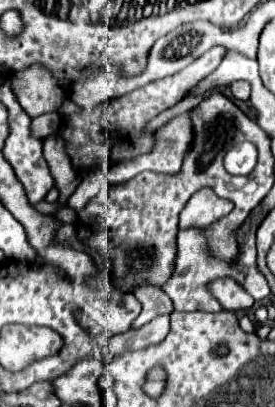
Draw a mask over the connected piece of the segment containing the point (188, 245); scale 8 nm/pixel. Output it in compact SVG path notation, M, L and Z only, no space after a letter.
M189 227L179 231L179 247L177 247L177 259L173 275L169 277L163 291L173 299L175 311L207 311L207 313L219 313L223 311L223 305L217 301L217 297L211 293L209 285L215 279L231 277L233 279L233 259L225 261L211 255L209 241L203 227Z

